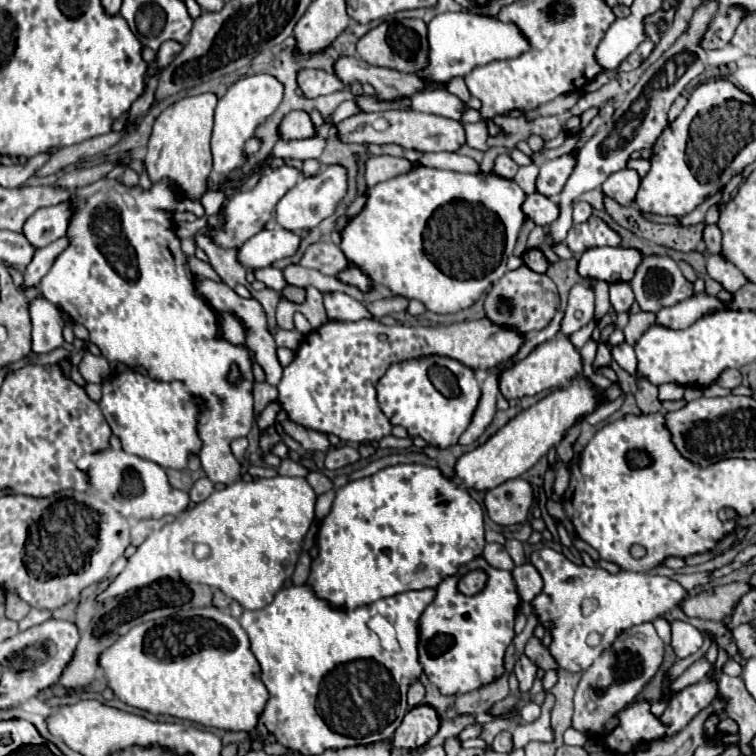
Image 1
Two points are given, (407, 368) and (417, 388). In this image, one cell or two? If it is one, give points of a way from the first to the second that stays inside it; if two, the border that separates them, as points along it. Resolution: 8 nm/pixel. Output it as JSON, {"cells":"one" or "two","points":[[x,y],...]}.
{"cells":"one","points":[[418,376]]}

